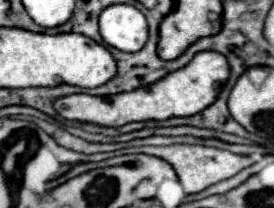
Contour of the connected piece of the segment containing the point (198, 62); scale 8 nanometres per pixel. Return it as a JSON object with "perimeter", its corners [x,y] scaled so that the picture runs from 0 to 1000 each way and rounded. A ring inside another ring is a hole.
{"perimeter":[[[734,245],[719,255],[675,322],[602,361],[595,380],[551,399],[544,418],[507,418],[471,447],[427,447],[398,466],[339,466],[339,457],[245,457],[201,476],[193,514],[230,572],[318,582],[383,611],[442,611],[478,582],[595,582],[617,563],[690,563],[748,514],[763,514],[821,389],[836,380],[836,303],[792,245]]]}

